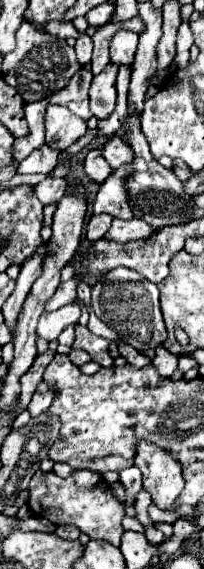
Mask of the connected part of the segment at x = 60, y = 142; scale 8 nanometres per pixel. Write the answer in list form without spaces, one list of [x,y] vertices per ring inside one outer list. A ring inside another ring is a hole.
[[[48,104],[44,126],[46,126],[46,144],[56,150],[66,150],[88,130],[86,122],[80,116],[72,114],[66,106],[60,104]]]

